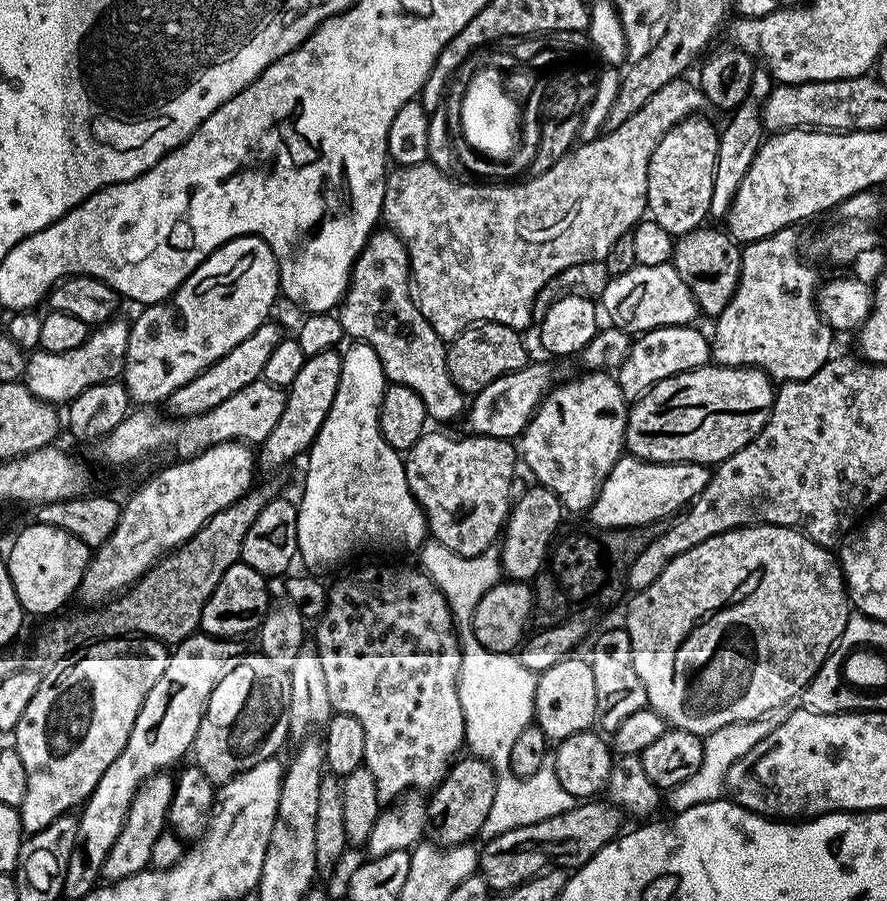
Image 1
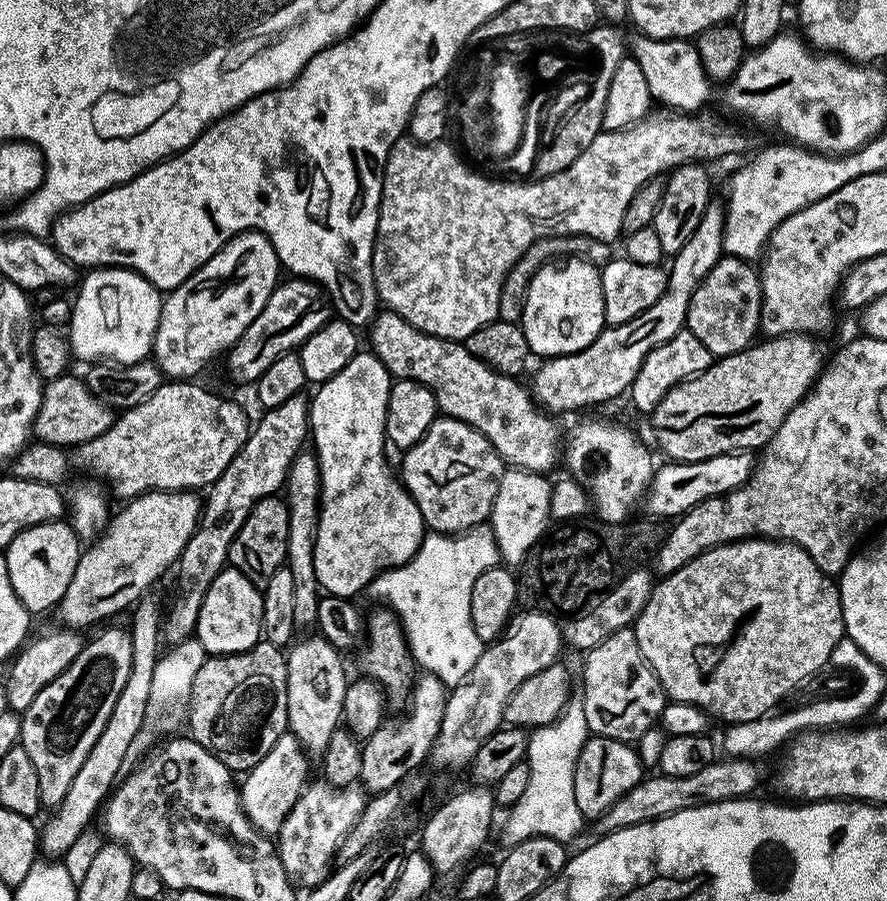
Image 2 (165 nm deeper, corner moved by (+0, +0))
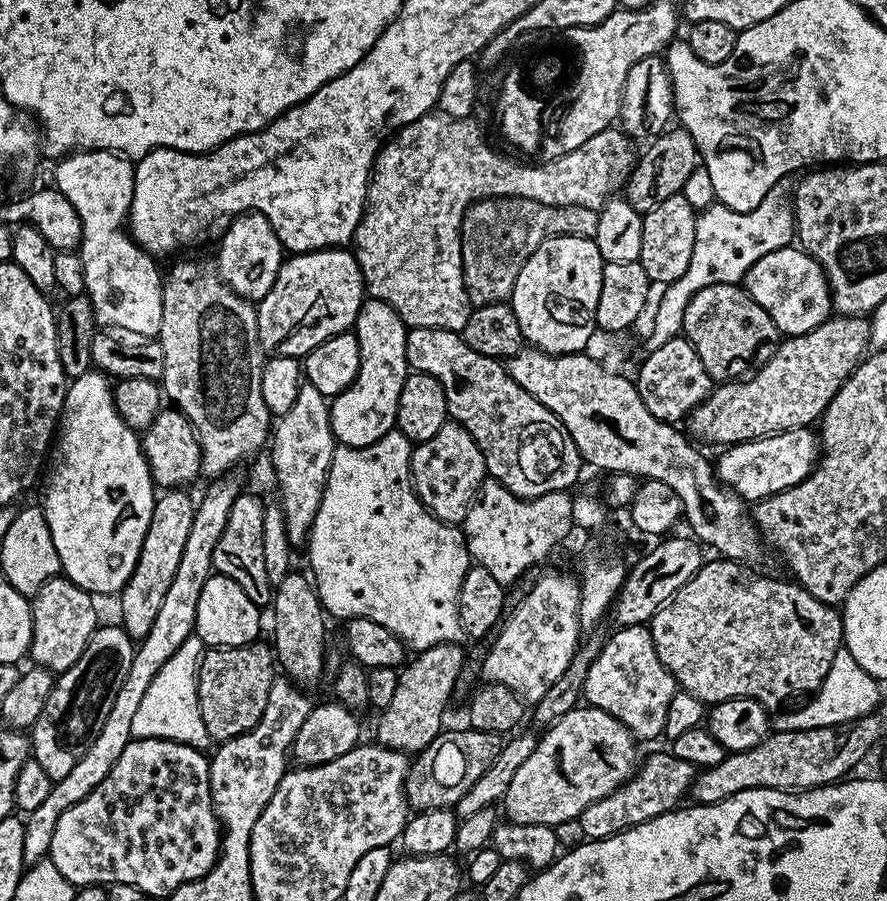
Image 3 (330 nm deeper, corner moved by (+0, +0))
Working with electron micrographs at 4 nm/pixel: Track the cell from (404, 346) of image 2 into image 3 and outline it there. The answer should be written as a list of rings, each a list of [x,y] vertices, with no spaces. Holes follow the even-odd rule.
[[[408,328],[406,358],[411,371],[425,372],[440,380],[446,394],[449,417],[462,425],[472,435],[474,442],[478,442],[484,455],[485,473],[491,479],[499,480],[503,488],[510,490],[510,494],[521,496],[524,500],[571,489],[571,484],[579,478],[582,469],[580,452],[560,419],[550,414],[550,410],[546,410],[538,398],[526,394],[526,390],[522,390],[522,386],[510,378],[507,367],[501,361],[470,350],[461,333],[441,328]]]

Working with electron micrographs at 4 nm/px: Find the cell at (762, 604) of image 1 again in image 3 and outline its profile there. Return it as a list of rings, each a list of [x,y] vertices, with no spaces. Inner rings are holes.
[[[712,559],[716,560],[701,563],[694,578],[686,581],[668,603],[660,605],[650,621],[658,658],[662,658],[662,666],[670,670],[677,685],[708,706],[749,696],[769,710],[779,709],[779,704],[791,696],[819,690],[834,662],[834,654],[842,650],[844,621],[841,613],[833,605],[818,602],[818,598],[795,579],[752,576],[751,567],[735,560]]]

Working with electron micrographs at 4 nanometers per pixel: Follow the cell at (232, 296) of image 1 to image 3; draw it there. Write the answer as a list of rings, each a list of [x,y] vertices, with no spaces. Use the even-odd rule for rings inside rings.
[[[245,212],[236,217],[224,235],[219,237],[220,257],[214,260],[215,267],[224,279],[242,299],[259,302],[274,286],[274,278],[278,278],[280,265],[286,259],[285,249],[280,247],[278,234],[270,226],[270,222],[261,212]]]

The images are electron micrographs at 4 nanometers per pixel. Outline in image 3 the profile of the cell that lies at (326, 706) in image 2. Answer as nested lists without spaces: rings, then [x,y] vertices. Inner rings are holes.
[[[297,570],[289,571],[280,584],[275,585],[270,611],[276,615],[276,644],[274,656],[283,675],[293,684],[305,689],[312,687],[324,676],[324,620],[326,613],[320,604],[320,595],[313,581]]]

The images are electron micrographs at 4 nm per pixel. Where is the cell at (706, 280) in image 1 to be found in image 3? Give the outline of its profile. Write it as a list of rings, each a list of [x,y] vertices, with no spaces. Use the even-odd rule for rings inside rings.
[[[739,283],[706,286],[686,306],[682,335],[689,340],[713,382],[742,380],[757,372],[780,345],[778,326]]]

